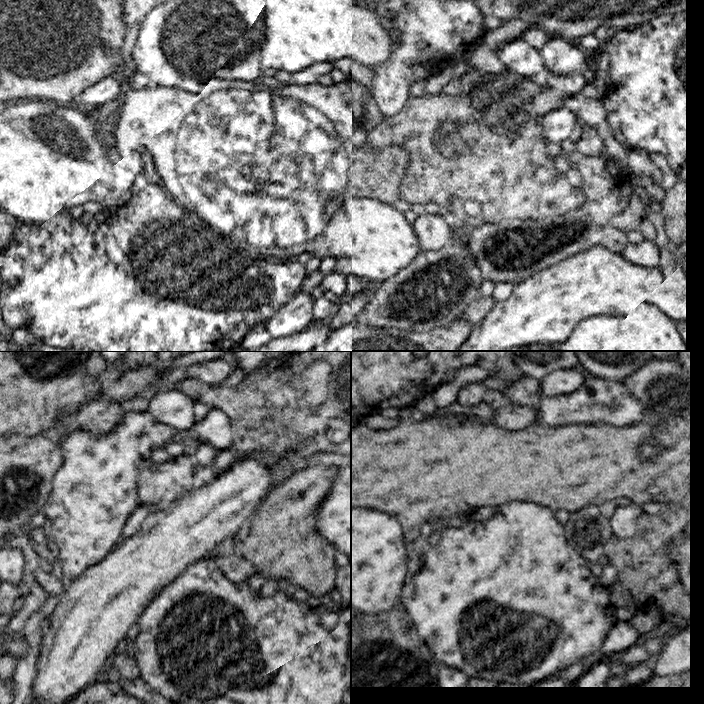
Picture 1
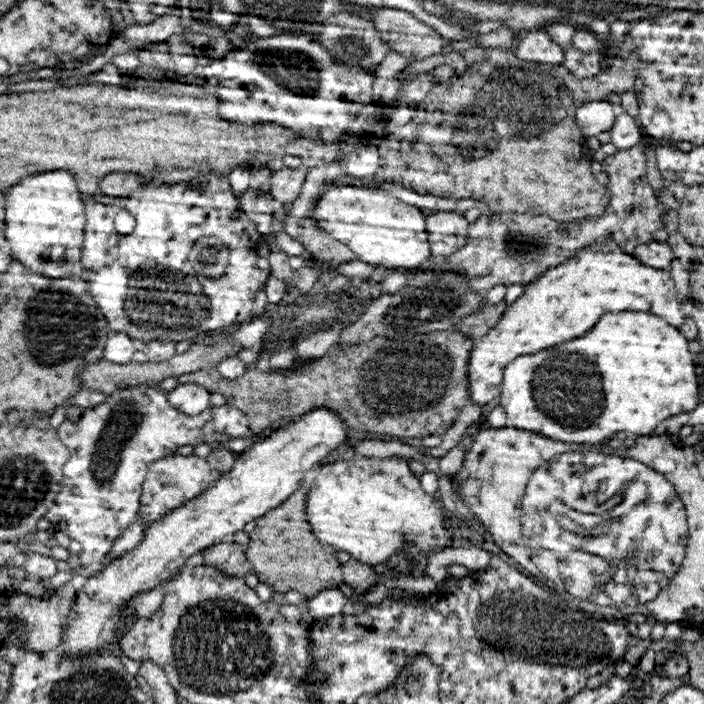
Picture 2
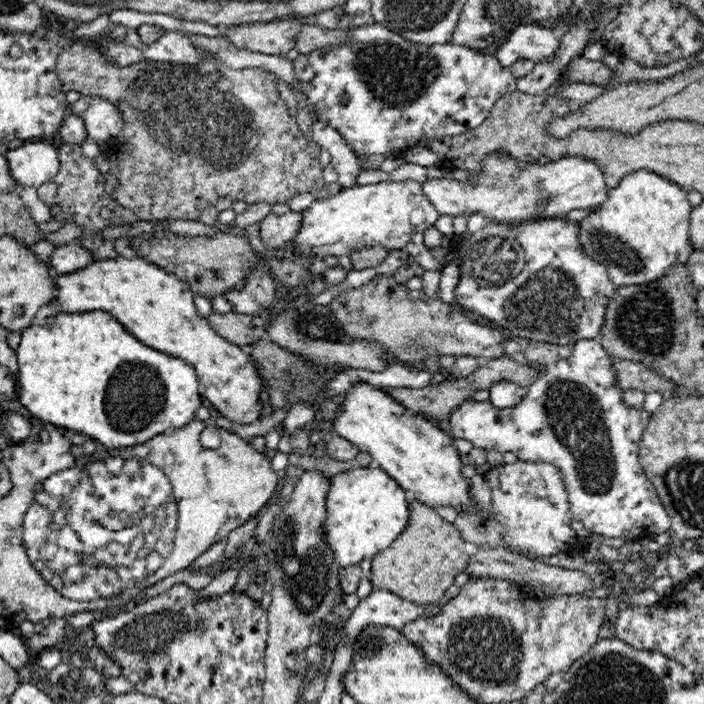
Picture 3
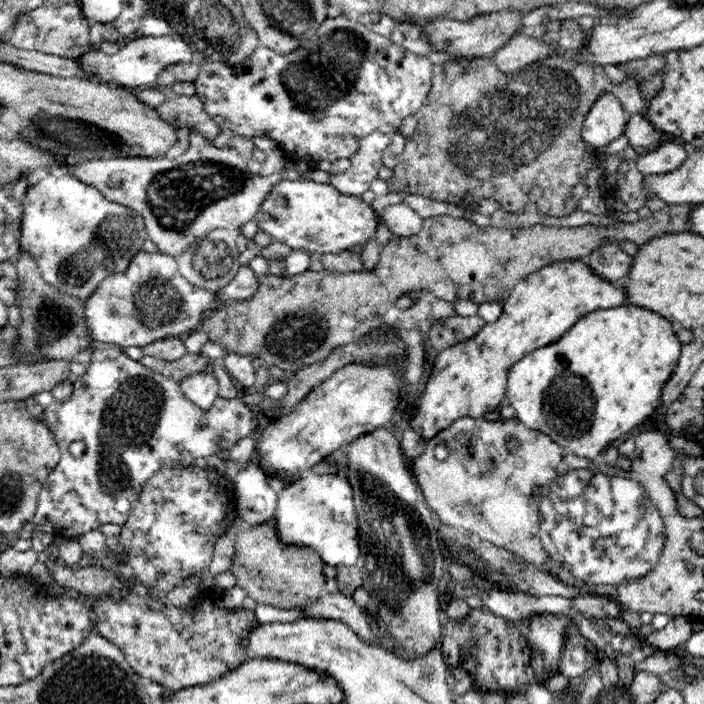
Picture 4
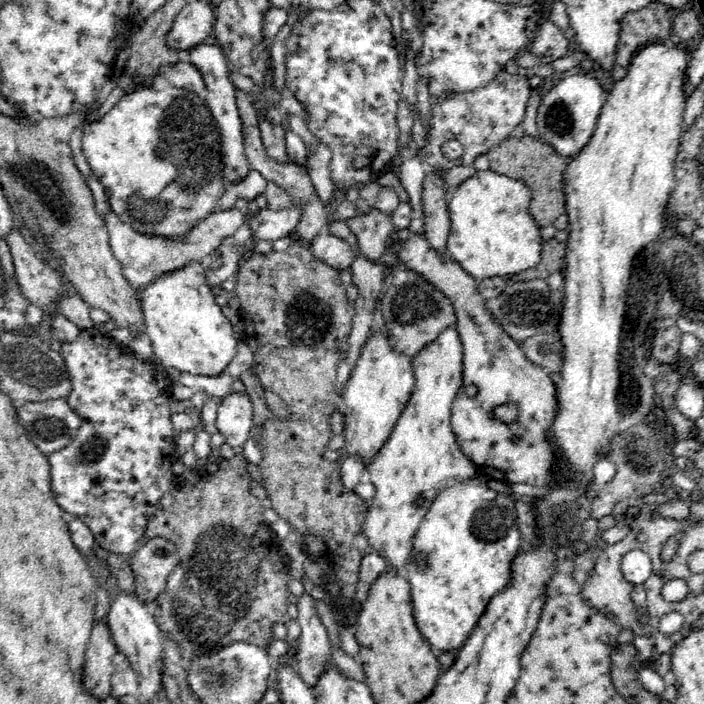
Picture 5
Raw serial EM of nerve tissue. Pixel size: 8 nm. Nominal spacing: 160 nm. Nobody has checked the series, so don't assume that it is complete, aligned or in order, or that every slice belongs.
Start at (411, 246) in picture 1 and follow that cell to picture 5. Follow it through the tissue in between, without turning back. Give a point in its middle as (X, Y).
(188, 331)

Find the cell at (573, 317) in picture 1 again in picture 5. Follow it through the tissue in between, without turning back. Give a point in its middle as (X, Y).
(422, 458)

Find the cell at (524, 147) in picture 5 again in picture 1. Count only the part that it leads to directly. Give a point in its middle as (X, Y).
(283, 545)

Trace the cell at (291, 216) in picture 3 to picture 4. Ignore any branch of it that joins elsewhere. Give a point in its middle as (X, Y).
(401, 220)

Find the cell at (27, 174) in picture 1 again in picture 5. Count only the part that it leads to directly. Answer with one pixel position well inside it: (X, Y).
(493, 234)

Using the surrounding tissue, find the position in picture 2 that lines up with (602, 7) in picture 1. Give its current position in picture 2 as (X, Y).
(630, 2)

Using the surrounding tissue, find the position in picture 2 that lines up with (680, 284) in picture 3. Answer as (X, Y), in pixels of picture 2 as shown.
(23, 284)

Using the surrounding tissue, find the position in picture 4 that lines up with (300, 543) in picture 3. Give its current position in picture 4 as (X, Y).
(403, 543)

